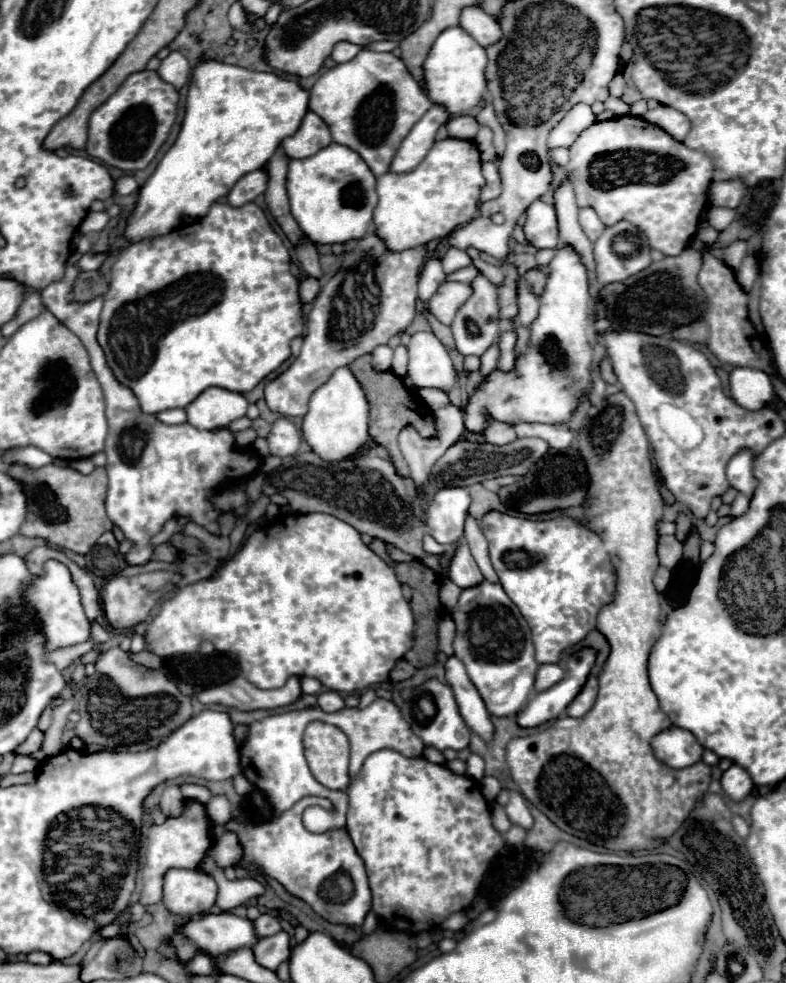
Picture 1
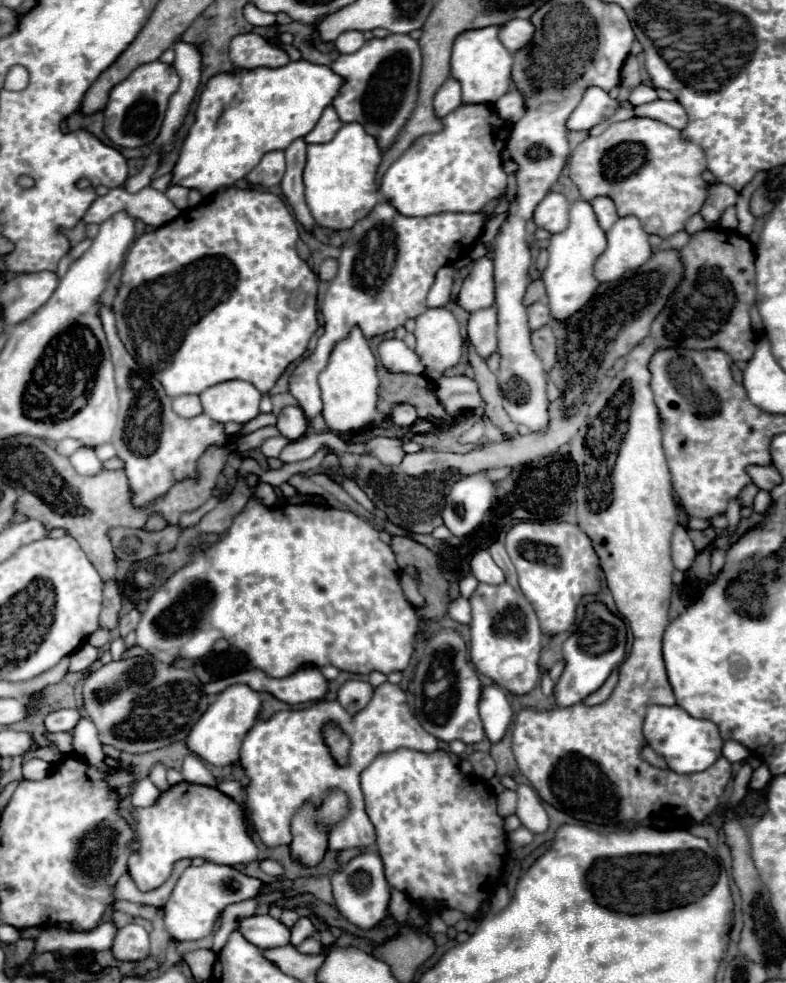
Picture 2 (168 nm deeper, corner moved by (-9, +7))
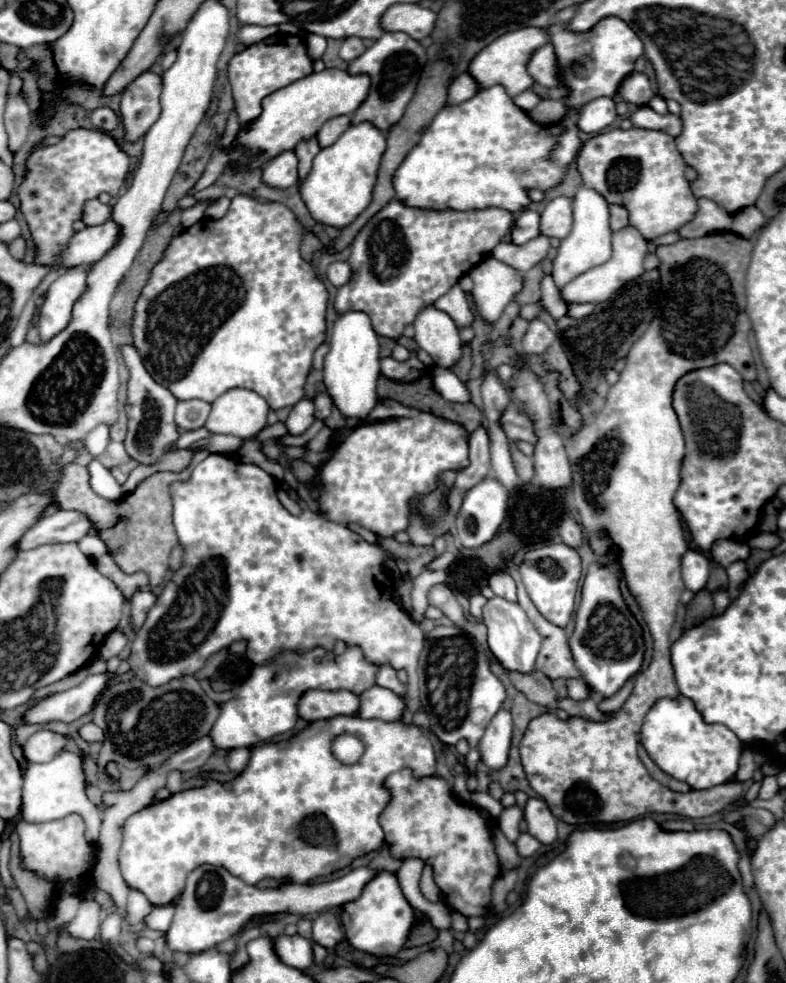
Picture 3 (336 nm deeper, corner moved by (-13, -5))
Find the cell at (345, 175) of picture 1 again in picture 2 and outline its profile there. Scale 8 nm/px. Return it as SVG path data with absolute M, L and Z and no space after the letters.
M344 123L332 141L308 145L308 161L304 169L306 205L318 225L330 229L350 229L358 219L370 213L370 209L378 203L374 177L380 157L382 149L376 139L360 127L360 123Z

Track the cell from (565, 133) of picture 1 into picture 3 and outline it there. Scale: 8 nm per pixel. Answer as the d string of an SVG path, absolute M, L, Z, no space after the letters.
M598 97L586 103L578 115L578 129L584 133L600 133L616 121L614 101L608 97Z

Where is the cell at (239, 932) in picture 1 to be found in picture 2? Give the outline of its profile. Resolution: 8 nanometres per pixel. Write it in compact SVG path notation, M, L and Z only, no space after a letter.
M254 915L242 919L240 927L242 935L260 949L274 949L290 945L290 927L280 923L270 915Z

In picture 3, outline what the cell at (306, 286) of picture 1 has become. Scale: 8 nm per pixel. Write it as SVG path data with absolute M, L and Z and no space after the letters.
M336 261L336 263L332 263L330 267L328 267L328 281L334 285L334 287L342 287L348 279L350 279L350 267L348 267L348 263L344 263L344 261Z

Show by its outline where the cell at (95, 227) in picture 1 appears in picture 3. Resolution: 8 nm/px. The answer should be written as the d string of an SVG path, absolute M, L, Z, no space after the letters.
M92 199L92 201L88 201L86 207L84 207L84 217L82 217L82 221L84 221L84 225L88 225L88 227L92 227L92 225L102 225L102 223L110 221L110 213L112 213L110 205L104 205L104 203L100 203L98 199Z

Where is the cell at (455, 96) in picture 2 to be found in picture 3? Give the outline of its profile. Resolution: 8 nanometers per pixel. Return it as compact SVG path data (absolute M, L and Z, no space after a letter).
M464 73L464 75L458 75L452 85L448 87L448 99L446 99L446 105L460 105L464 101L468 101L474 93L476 93L476 83L474 79Z

